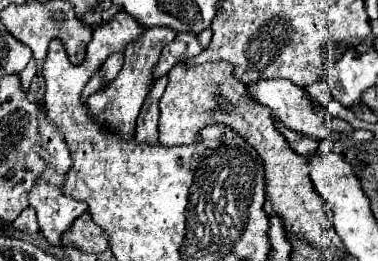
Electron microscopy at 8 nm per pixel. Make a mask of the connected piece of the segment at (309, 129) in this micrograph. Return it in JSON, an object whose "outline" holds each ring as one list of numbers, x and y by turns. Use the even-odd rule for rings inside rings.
{"outline":[[270,79,270,81,258,81,254,83,252,87,248,87,248,95,254,99,254,101,260,101,262,105,266,105,288,129,292,131,298,131,306,137,312,137,316,141,324,141,328,137,328,133,331,130,340,131,340,133,346,133,346,137,350,133,354,133,354,129,345,121,333,117,325,107,322,107,317,102,310,99,310,95,296,87,294,83,290,83,288,79]]}

